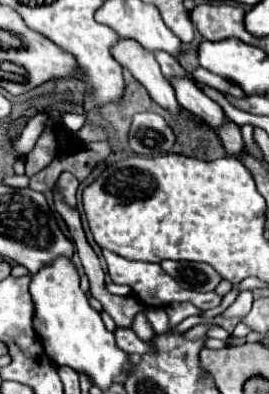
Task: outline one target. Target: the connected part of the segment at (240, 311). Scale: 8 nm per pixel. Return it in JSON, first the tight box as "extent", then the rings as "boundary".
{"extent":[219,291,253,319],"boundary":[[[241,291],[239,297],[235,299],[235,303],[229,305],[219,317],[235,317],[235,319],[243,319],[243,317],[251,311],[251,303],[253,303],[253,293],[251,293],[251,291]]]}

